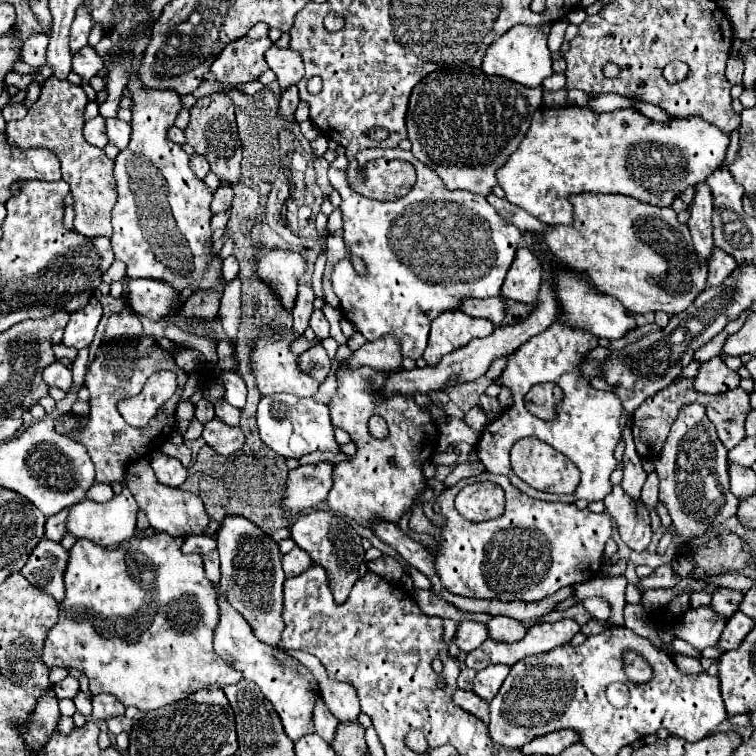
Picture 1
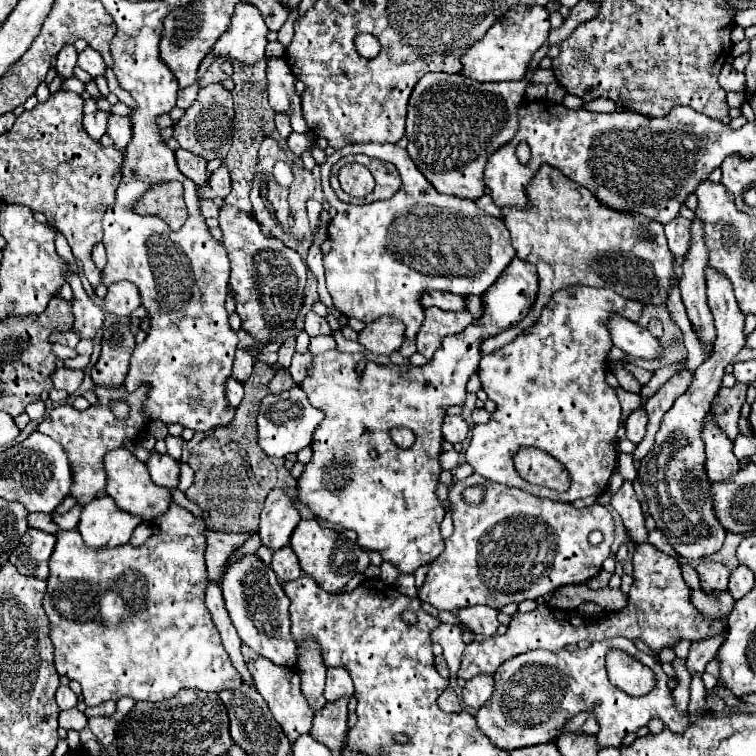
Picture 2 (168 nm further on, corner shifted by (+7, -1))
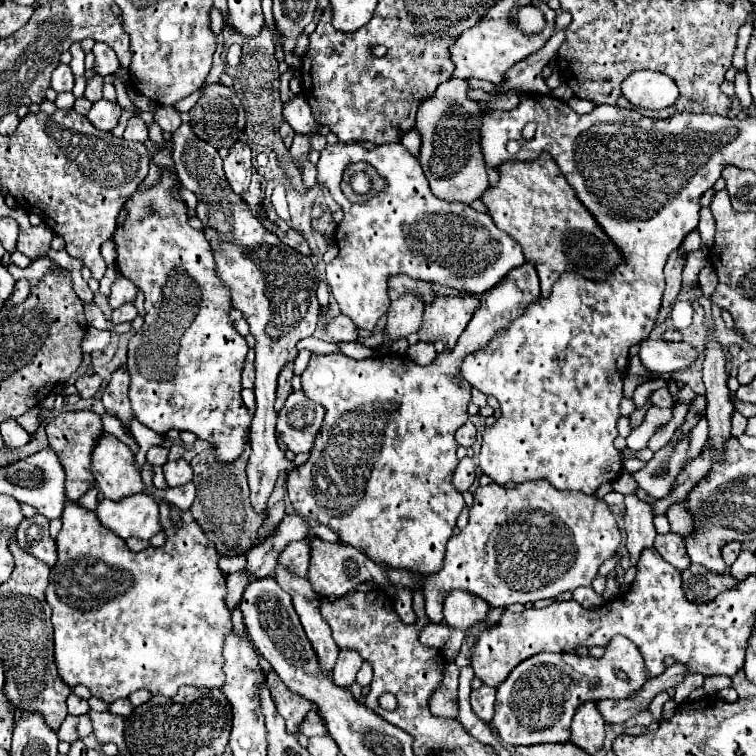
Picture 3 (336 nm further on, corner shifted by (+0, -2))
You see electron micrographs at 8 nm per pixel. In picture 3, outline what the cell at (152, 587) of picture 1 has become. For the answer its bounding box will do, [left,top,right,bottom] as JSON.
[45,501,231,703]

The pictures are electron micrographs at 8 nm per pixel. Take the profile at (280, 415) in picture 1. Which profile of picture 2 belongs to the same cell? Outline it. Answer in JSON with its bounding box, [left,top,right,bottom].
[258,388,324,458]

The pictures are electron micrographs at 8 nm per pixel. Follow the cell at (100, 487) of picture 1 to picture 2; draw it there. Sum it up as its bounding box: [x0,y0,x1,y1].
[52,502,82,530]

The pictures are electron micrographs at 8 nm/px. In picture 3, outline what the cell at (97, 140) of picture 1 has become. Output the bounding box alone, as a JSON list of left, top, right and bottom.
[87,99,121,131]

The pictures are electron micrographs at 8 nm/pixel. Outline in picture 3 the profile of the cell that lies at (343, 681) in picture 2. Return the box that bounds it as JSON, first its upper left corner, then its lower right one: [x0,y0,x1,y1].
[333,649,363,687]

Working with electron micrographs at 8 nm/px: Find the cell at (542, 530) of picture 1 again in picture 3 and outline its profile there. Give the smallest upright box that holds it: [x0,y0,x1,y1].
[425,479,619,623]

